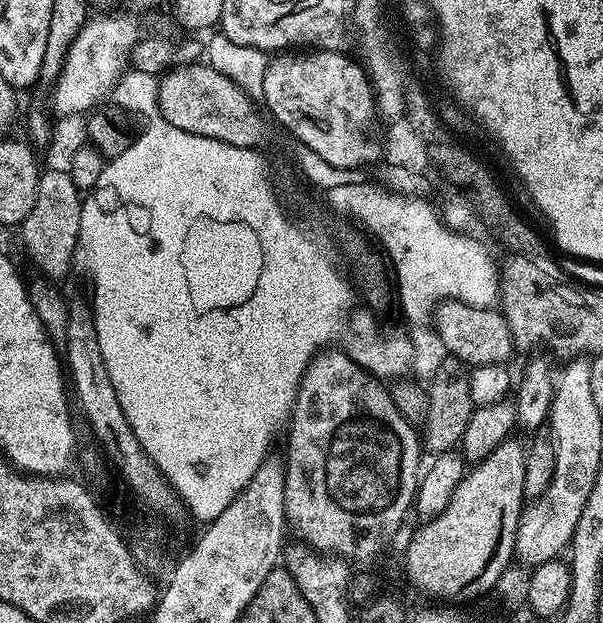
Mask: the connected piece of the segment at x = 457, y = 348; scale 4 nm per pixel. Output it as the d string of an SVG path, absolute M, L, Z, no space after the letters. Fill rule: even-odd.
M448 301L438 307L434 316L434 327L437 327L438 337L444 347L444 351L456 356L469 368L483 367L496 364L503 366L508 363L512 353L516 351L515 341L503 312L497 308L472 308L464 304Z

